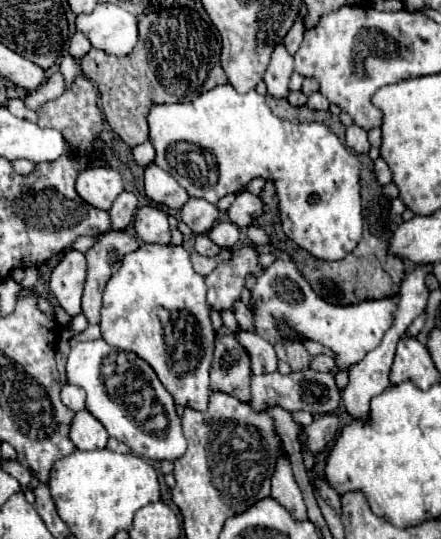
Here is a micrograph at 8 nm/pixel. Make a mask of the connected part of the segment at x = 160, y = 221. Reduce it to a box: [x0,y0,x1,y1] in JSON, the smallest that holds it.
[133,206,171,244]

